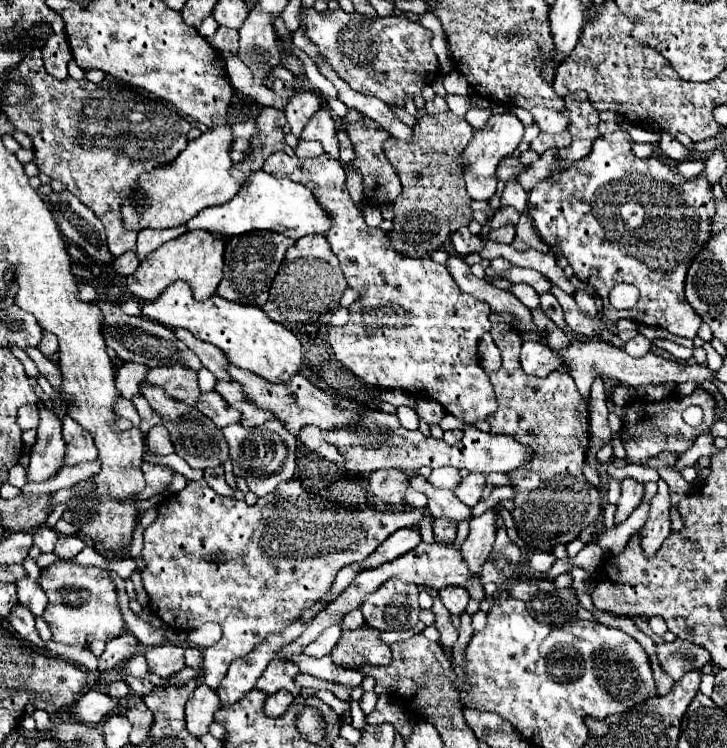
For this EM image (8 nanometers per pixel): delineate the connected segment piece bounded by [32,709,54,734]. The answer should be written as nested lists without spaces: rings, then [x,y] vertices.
[[[37,709],[34,714],[32,714],[34,718],[36,718],[36,726],[38,726],[38,730],[42,730],[42,732],[52,732],[52,722],[50,722],[50,716],[46,714],[46,711],[42,709]]]

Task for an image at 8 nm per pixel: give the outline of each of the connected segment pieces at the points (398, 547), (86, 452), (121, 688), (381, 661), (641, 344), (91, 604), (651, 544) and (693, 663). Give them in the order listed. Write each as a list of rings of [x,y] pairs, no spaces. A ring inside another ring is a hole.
[[[402,528],[402,530],[394,532],[390,538],[386,538],[386,542],[382,542],[378,546],[378,550],[374,554],[370,554],[362,564],[366,568],[374,568],[374,566],[380,566],[382,562],[392,562],[394,558],[414,550],[420,542],[422,542],[422,538],[420,538],[418,528]]]
[[[64,418],[64,440],[66,440],[66,454],[64,454],[64,464],[74,466],[80,462],[94,462],[98,456],[98,450],[90,438],[90,432],[78,426],[78,422]]]
[[[118,680],[118,682],[110,684],[108,694],[110,694],[112,698],[116,698],[116,700],[122,700],[122,698],[128,698],[128,696],[130,696],[130,690],[128,690],[128,686],[126,686],[122,680]]]
[[[364,624],[354,632],[344,632],[330,656],[338,666],[346,668],[358,668],[362,662],[386,666],[390,662],[390,648],[380,640],[378,630]]]
[[[638,334],[636,338],[632,338],[632,340],[628,340],[628,342],[624,344],[624,350],[626,350],[630,356],[634,356],[634,358],[646,356],[646,354],[650,352],[650,348],[652,348],[652,342],[650,342],[648,338],[644,338],[642,334]]]
[[[56,560],[54,564],[50,564],[48,568],[42,570],[42,574],[38,578],[38,584],[44,590],[44,594],[48,596],[48,606],[42,614],[42,618],[50,626],[54,642],[88,646],[94,640],[108,642],[108,640],[112,640],[112,638],[116,638],[124,632],[124,620],[122,620],[122,614],[120,614],[120,608],[118,608],[116,584],[110,580],[110,574],[106,570],[96,568],[96,566],[80,566],[76,562]]]
[[[658,480],[658,494],[652,498],[648,520],[638,534],[640,546],[646,554],[646,558],[652,558],[670,534],[670,516],[668,516],[670,506],[668,504],[670,504],[670,490],[668,490],[666,482]]]
[[[662,642],[656,646],[656,658],[672,680],[680,680],[686,672],[700,670],[710,662],[710,654],[692,642]]]

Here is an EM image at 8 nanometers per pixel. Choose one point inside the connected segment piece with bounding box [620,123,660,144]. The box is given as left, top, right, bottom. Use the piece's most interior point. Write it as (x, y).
(639, 135)

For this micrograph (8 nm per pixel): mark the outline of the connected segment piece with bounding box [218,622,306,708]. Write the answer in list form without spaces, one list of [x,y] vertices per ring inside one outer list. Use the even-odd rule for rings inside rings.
[[[292,622],[278,634],[268,634],[250,654],[234,660],[228,668],[226,678],[218,686],[218,698],[220,708],[236,704],[246,692],[254,688],[254,680],[258,680],[258,674],[266,670],[270,660],[290,642],[294,642],[302,632],[306,630],[306,624]]]

